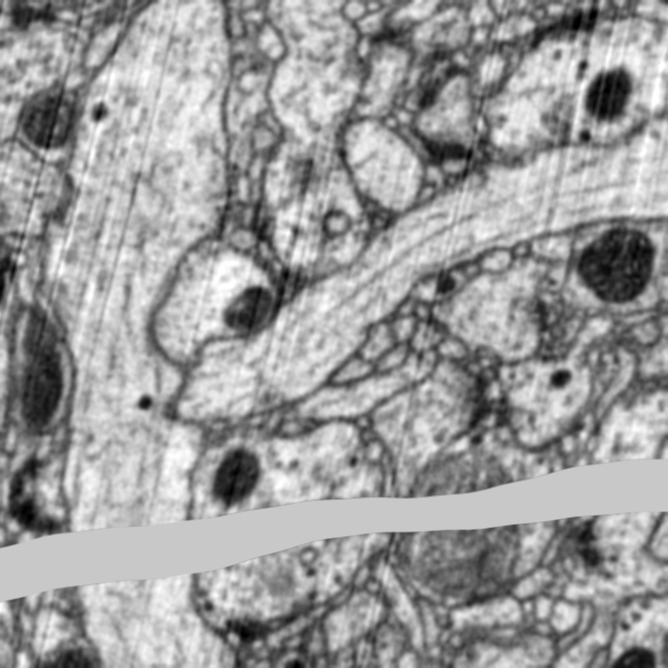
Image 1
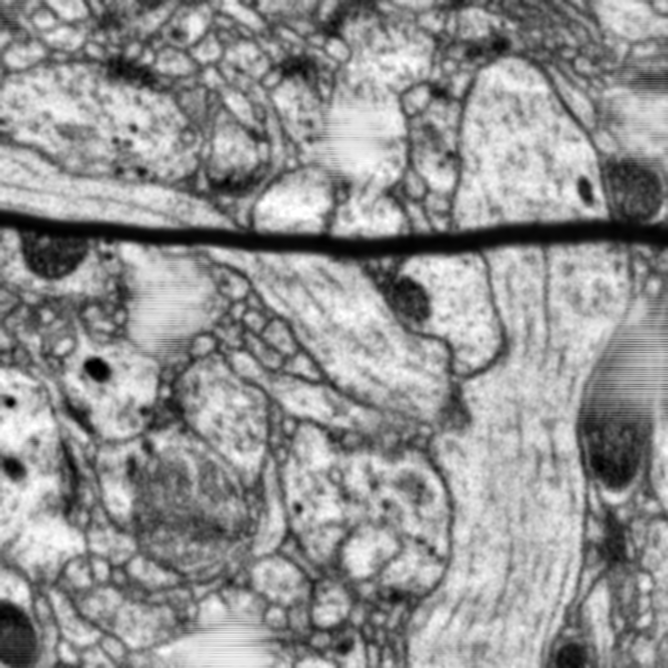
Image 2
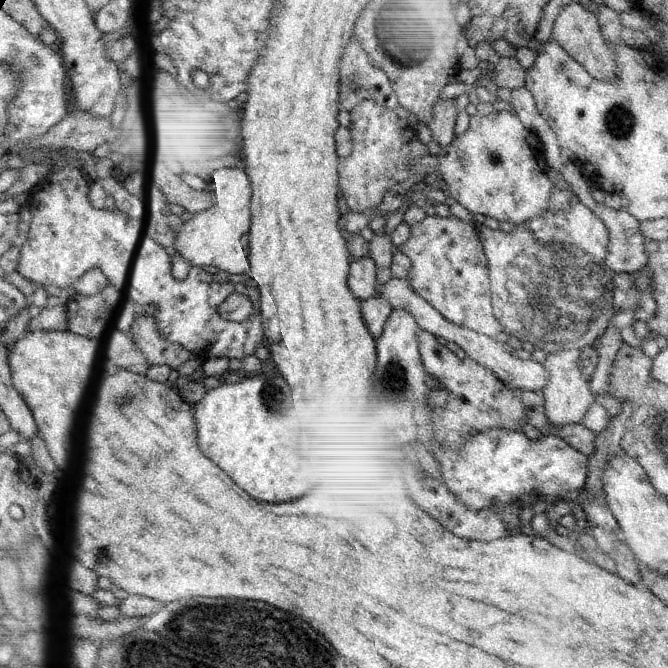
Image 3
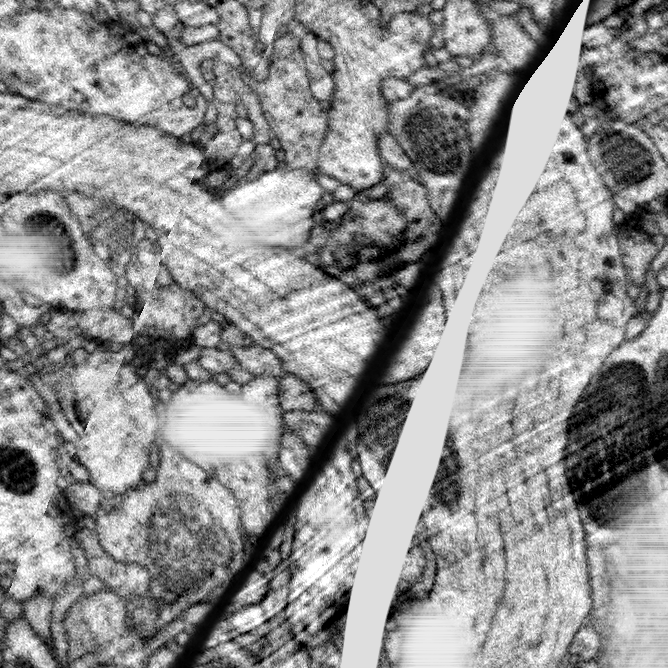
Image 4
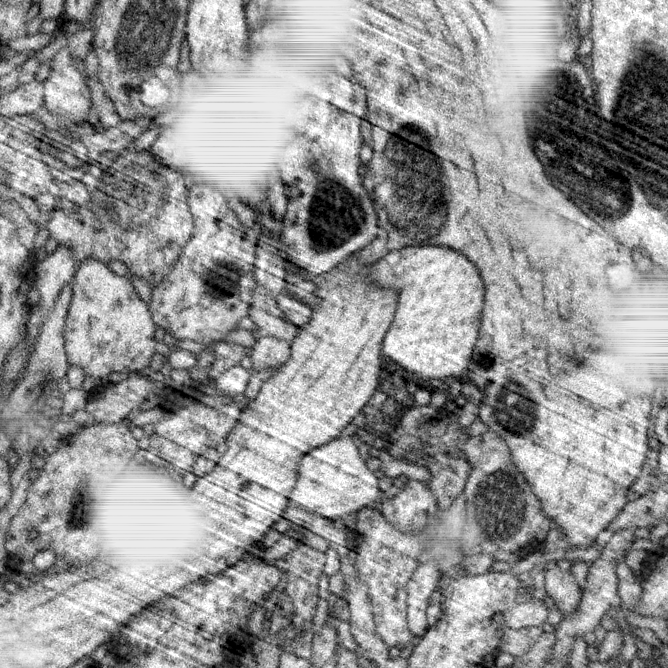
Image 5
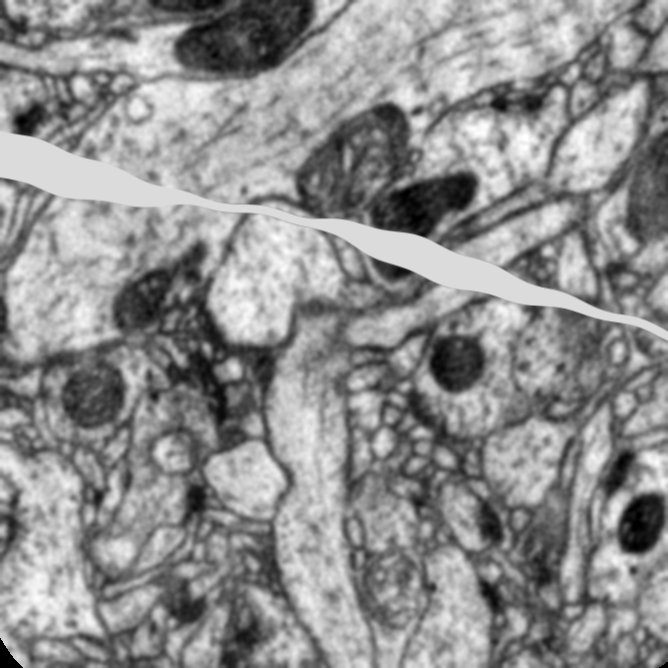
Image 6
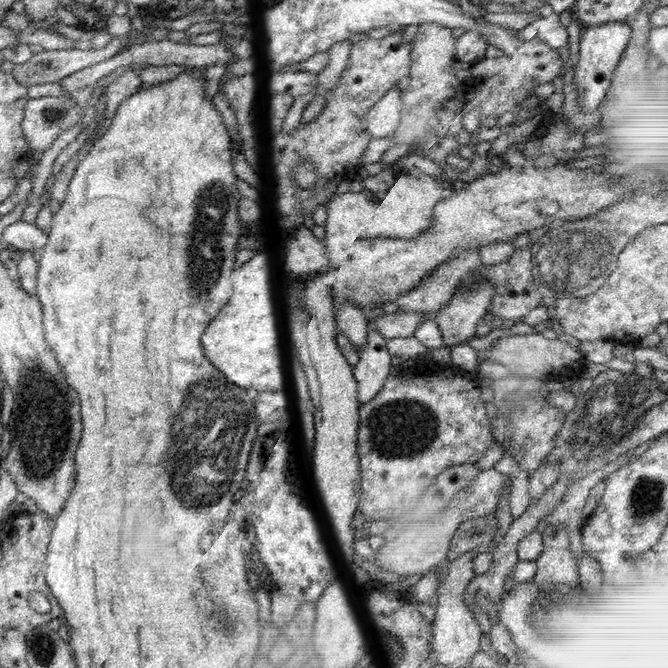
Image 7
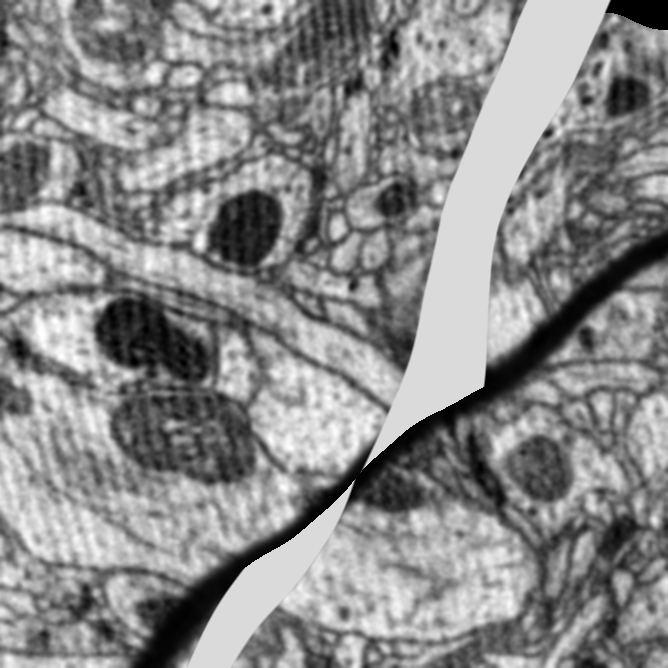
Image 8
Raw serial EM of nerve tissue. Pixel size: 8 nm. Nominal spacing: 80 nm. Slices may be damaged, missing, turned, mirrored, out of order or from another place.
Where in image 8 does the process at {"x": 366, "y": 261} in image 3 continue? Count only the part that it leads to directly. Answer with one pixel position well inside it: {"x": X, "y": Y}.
{"x": 343, "y": 256}

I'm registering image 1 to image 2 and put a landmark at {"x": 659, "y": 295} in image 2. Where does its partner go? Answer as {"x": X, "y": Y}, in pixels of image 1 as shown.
{"x": 8, "y": 261}

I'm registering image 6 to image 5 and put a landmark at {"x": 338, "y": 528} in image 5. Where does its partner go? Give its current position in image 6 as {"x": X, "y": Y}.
{"x": 213, "y": 510}

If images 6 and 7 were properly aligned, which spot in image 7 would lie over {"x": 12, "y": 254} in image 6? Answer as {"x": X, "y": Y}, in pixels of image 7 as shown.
{"x": 103, "y": 119}

